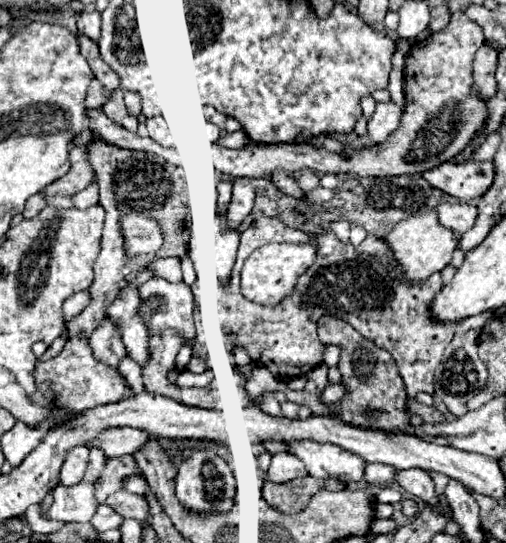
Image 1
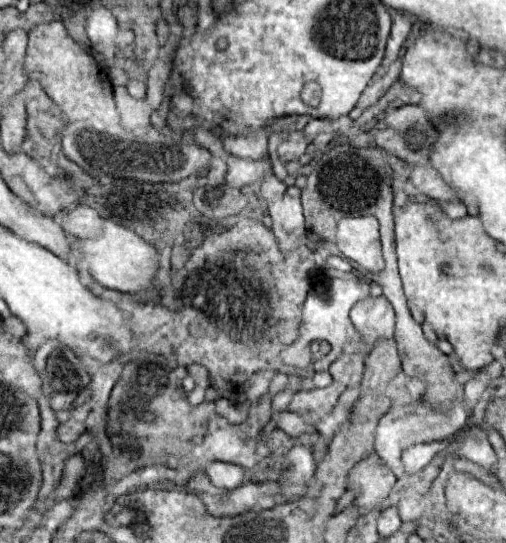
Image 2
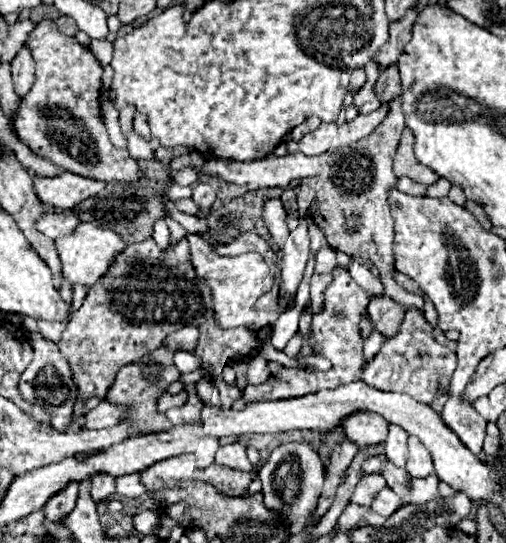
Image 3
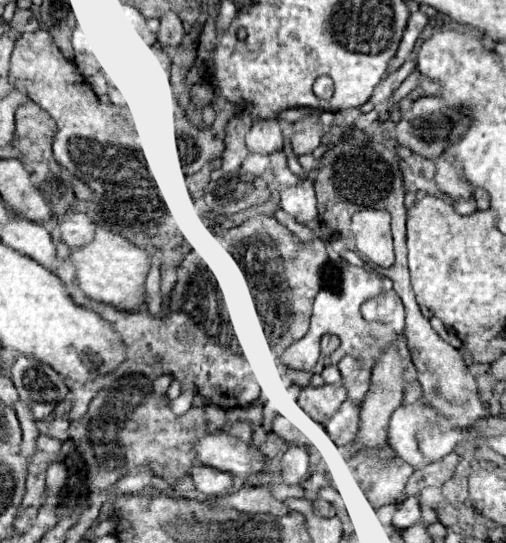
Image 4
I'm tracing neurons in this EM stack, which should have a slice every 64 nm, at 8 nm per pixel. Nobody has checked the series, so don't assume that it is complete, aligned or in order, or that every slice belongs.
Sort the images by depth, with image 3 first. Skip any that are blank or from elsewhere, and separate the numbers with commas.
3, 1, 2, 4

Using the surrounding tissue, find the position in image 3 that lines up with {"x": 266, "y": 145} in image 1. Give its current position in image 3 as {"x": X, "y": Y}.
{"x": 249, "y": 157}

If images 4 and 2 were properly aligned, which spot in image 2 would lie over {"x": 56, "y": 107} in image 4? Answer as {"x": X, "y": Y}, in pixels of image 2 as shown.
{"x": 69, "y": 100}

